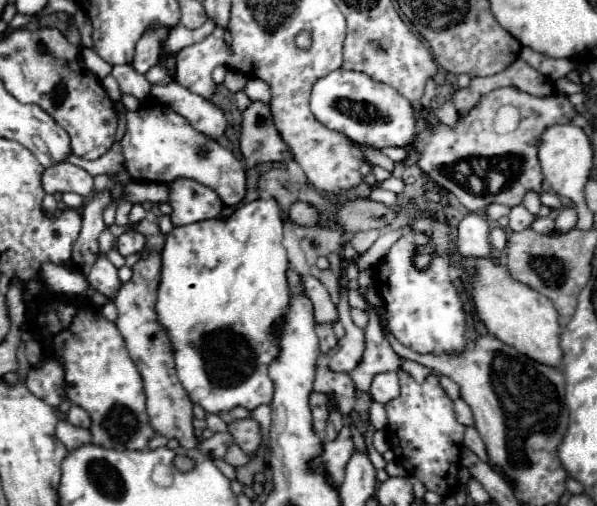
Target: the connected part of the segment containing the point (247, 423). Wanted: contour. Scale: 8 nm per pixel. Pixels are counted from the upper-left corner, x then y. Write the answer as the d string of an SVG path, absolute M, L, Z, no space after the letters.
M239 419L229 423L229 433L233 433L235 443L241 445L241 449L245 449L245 453L249 455L253 455L261 445L259 425L253 419Z

